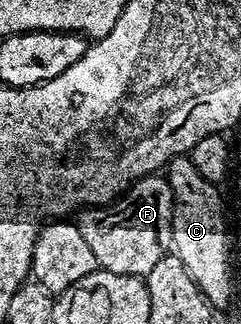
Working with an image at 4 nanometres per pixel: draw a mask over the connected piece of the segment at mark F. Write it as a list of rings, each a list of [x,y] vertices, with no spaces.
[[[149,175],[133,181],[115,201],[85,208],[78,224],[99,268],[144,279],[154,263],[172,249],[172,215],[172,188],[167,176]]]

